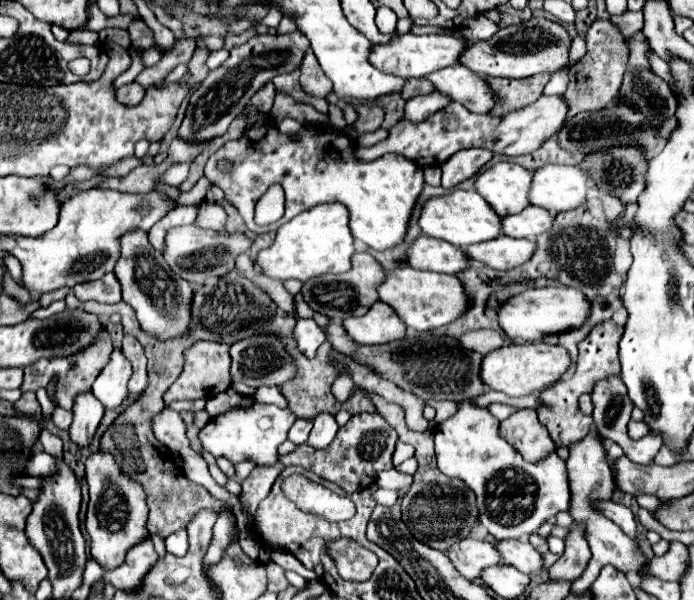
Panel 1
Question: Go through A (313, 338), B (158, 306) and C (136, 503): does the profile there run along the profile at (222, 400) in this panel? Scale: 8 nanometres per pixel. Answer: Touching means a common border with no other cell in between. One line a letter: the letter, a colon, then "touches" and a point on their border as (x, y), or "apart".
A: apart
B: apart
C: apart

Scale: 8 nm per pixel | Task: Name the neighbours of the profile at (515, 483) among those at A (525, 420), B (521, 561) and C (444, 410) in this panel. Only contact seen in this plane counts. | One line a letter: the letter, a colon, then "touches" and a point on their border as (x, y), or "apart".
A: touches (518, 451)
B: touches (512, 538)
C: touches (450, 415)

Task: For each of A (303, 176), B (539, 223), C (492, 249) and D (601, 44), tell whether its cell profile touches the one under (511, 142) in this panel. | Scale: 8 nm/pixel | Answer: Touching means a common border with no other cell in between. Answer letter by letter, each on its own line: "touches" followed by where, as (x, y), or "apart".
A: touches (387, 153)
B: apart
C: apart
D: touches (565, 105)

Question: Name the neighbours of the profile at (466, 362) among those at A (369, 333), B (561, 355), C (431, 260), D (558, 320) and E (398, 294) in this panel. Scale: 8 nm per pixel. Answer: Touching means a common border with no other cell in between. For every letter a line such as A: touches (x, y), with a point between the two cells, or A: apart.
A: touches (369, 344)
B: touches (479, 374)
C: apart
D: apart
E: touches (421, 332)

